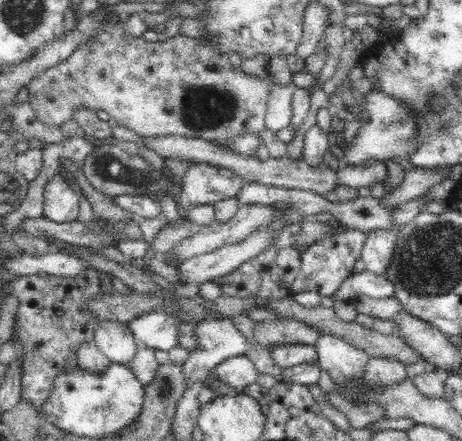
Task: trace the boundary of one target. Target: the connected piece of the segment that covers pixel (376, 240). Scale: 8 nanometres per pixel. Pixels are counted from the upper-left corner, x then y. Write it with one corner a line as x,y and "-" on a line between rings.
375,229
365,235
360,258
366,270
382,275
393,258
396,233
391,229

